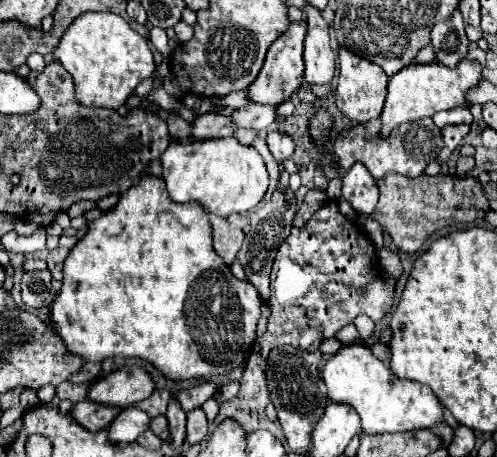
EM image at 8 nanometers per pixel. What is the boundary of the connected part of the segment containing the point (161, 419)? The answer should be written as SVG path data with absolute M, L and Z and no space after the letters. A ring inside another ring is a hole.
M156 416L156 418L152 418L152 422L150 422L150 430L152 430L158 438L168 440L170 430L168 430L168 420L166 420L166 416Z

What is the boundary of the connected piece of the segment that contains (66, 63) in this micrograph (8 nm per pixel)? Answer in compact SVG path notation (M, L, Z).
M88 12L76 18L64 32L58 46L46 56L46 62L60 62L74 78L76 100L84 106L120 108L134 92L136 84L152 76L156 64L150 44L134 32L128 22L112 12Z

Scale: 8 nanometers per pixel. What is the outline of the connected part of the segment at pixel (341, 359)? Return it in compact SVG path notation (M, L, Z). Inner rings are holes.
M362 344L342 346L330 356L322 368L322 380L328 388L328 402L352 406L360 416L364 434L410 432L432 428L436 422L442 422L440 400L428 386L396 378L390 368Z

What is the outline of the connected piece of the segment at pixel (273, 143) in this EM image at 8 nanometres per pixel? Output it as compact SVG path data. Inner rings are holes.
M272 130L272 132L268 132L266 142L268 142L268 148L270 148L272 156L274 156L278 162L282 162L282 160L286 160L286 158L292 158L294 140L292 140L290 136L286 136L286 134L278 132L278 130Z

